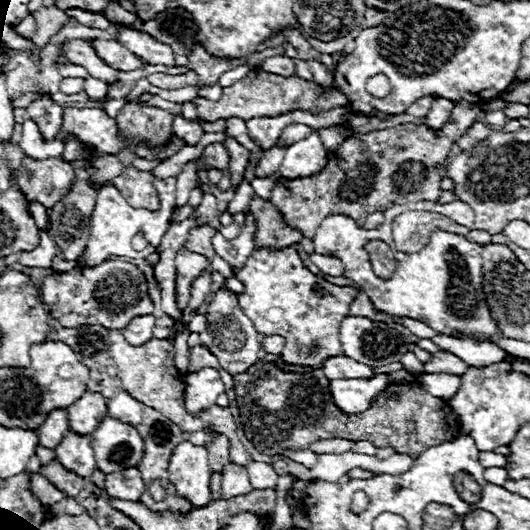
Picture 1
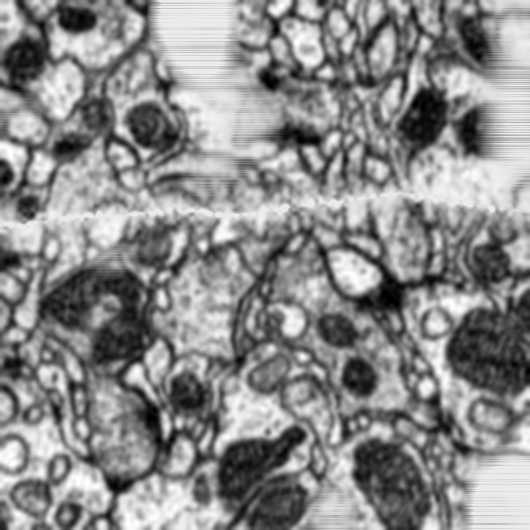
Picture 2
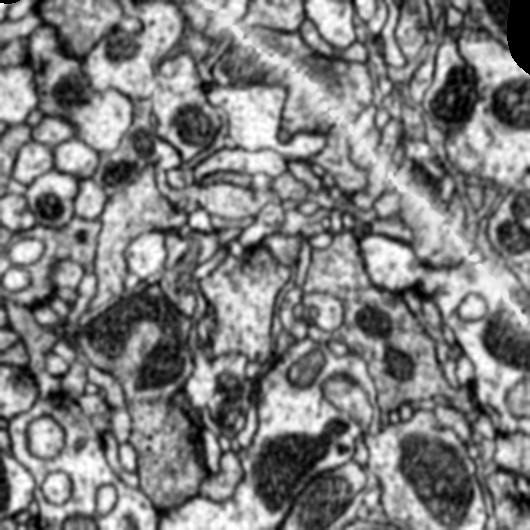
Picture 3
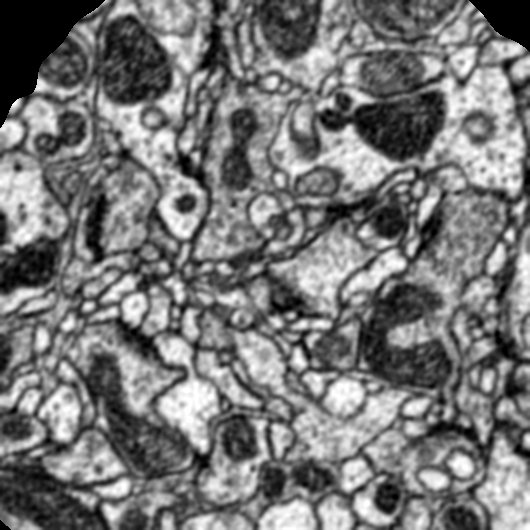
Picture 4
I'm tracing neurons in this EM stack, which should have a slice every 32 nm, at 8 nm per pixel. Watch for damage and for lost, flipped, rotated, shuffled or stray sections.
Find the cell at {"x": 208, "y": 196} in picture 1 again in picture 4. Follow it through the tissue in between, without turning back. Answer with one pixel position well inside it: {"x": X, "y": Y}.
{"x": 213, "y": 334}

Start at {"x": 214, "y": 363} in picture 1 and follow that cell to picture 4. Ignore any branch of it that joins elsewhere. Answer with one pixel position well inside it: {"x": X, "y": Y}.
{"x": 316, "y": 381}

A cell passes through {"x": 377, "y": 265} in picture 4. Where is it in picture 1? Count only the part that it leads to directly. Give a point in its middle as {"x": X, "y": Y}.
{"x": 342, "y": 366}

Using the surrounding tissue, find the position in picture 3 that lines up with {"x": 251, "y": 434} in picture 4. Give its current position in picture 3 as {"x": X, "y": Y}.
{"x": 187, "y": 138}

